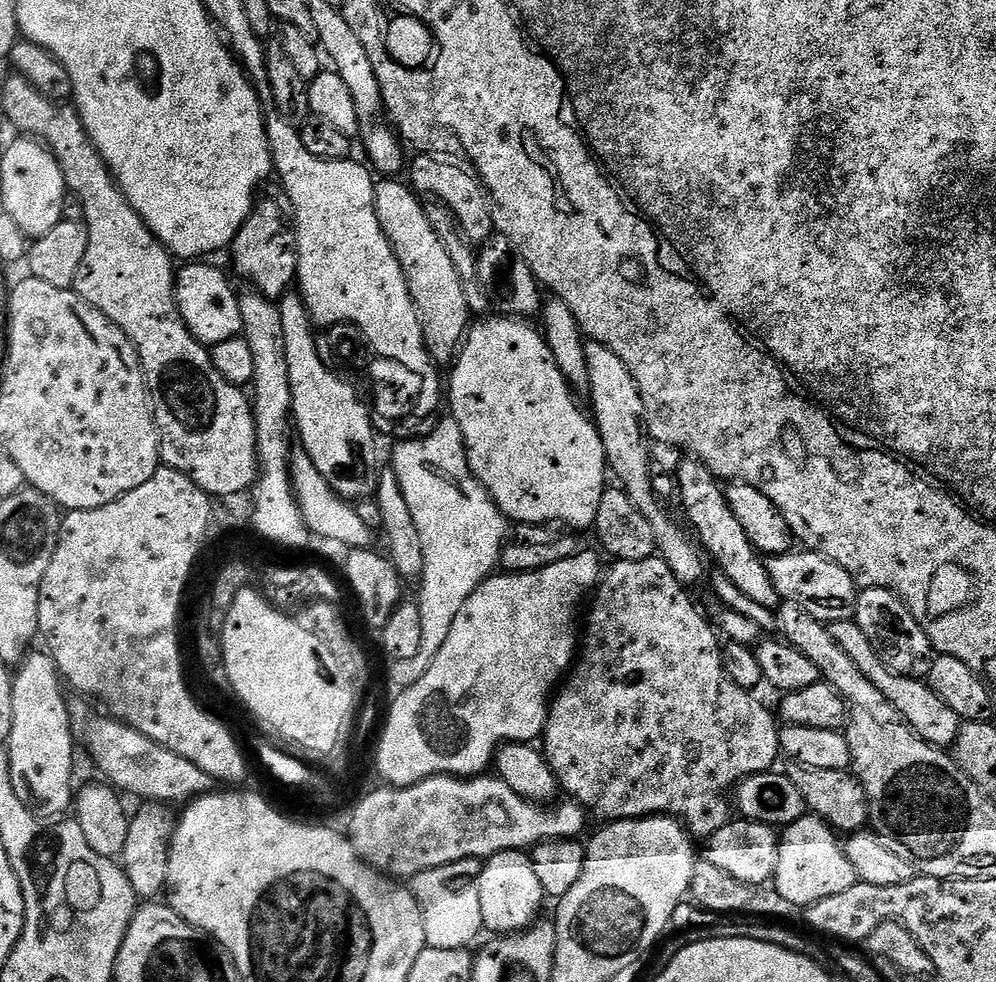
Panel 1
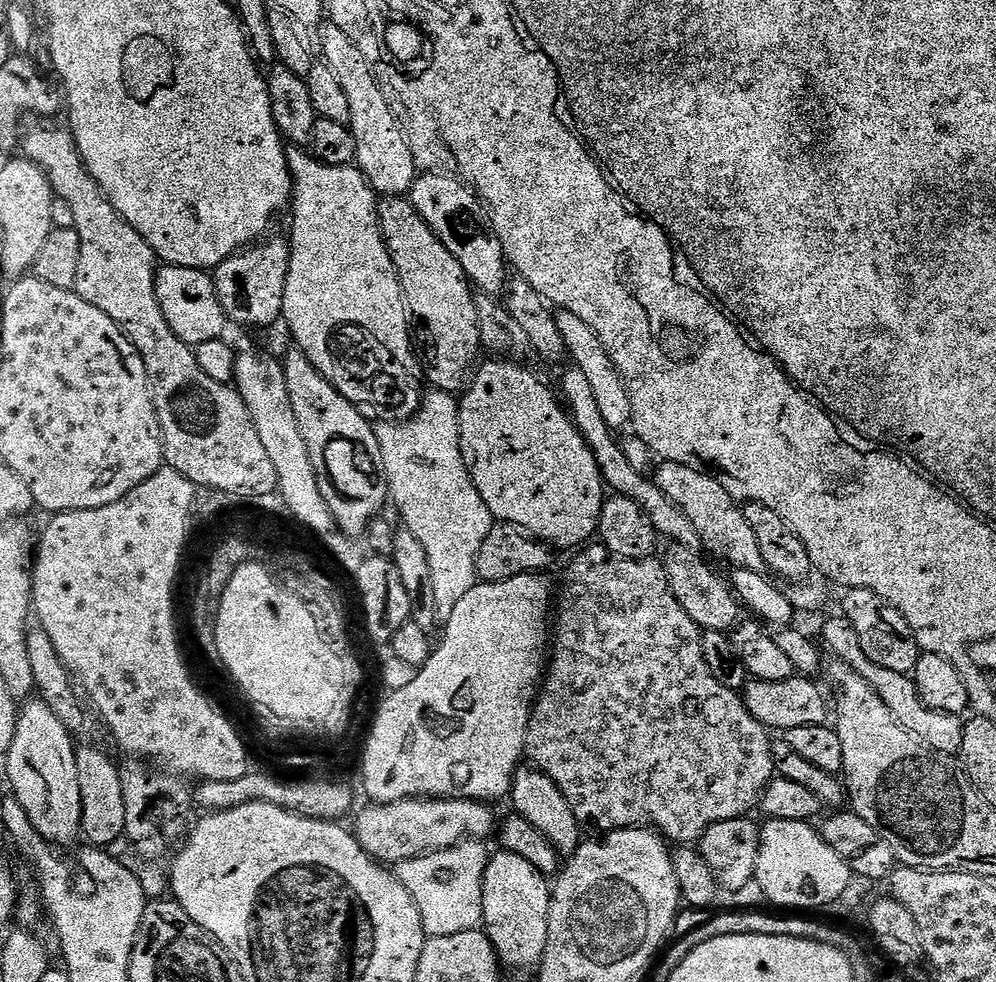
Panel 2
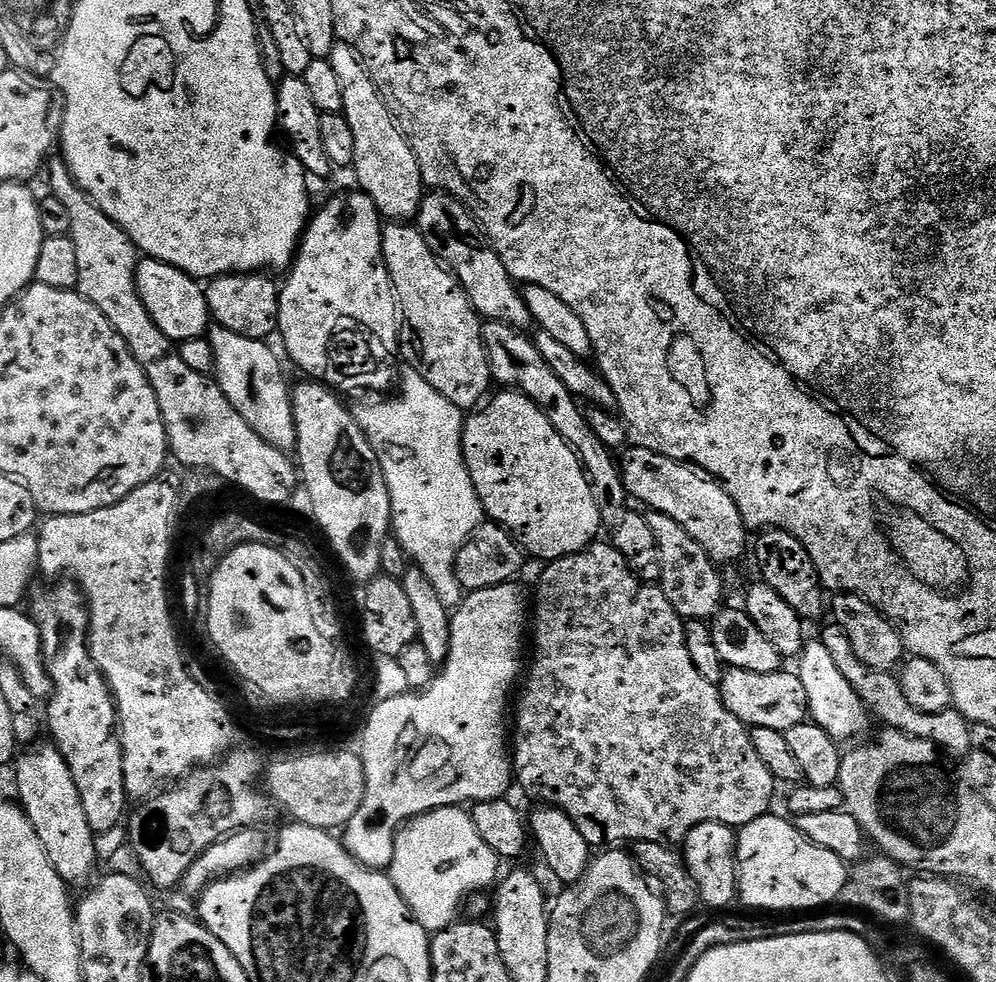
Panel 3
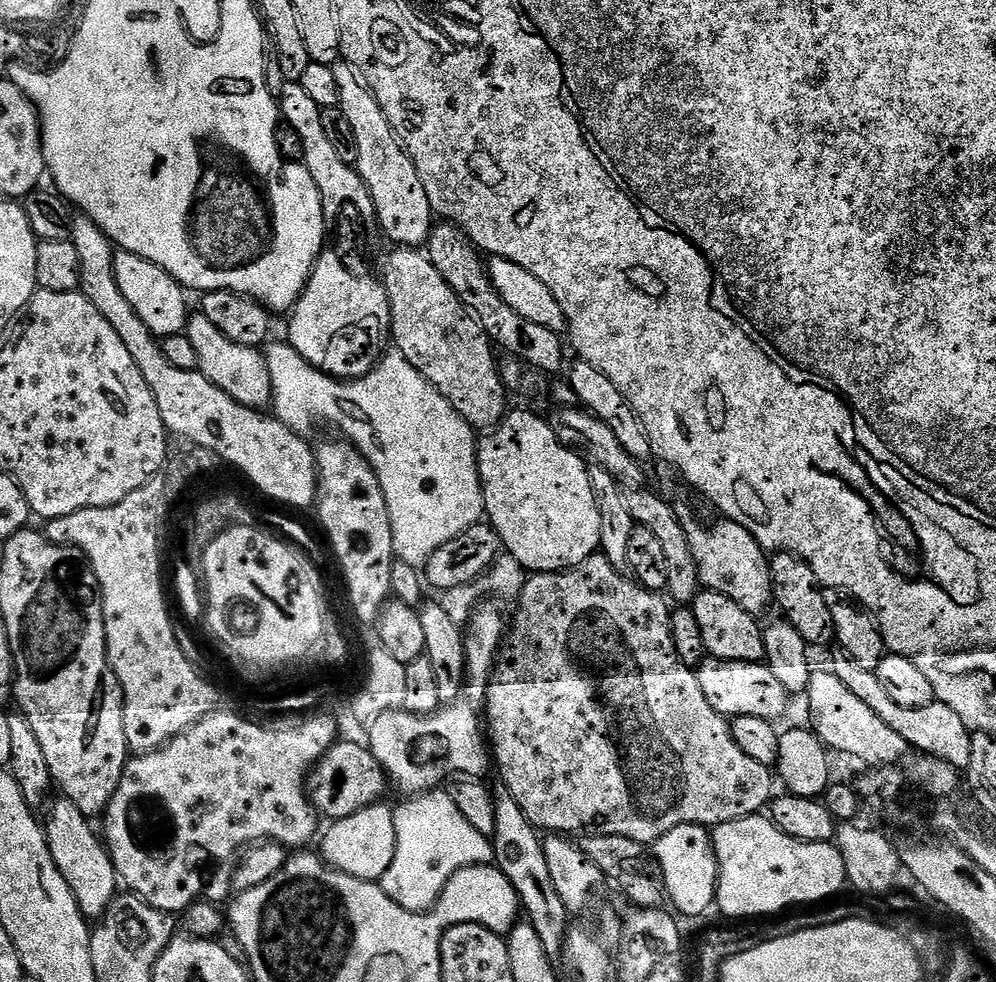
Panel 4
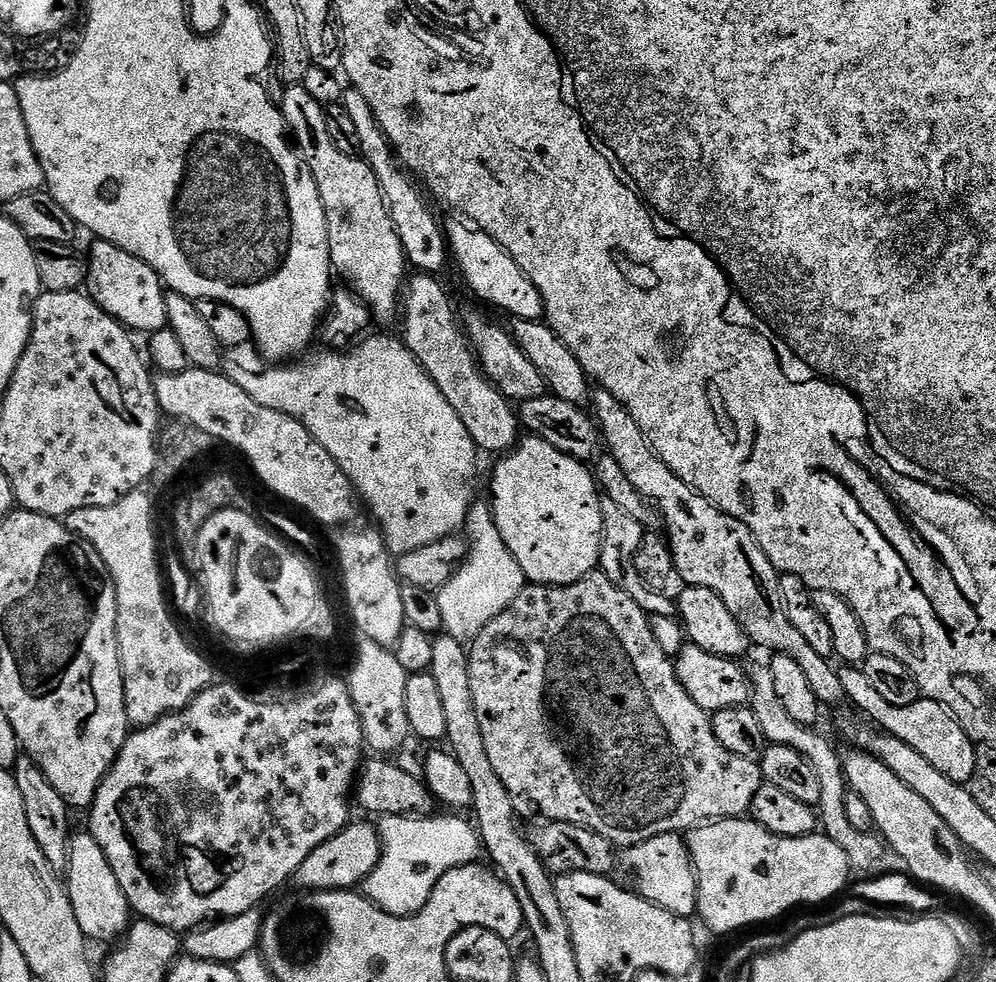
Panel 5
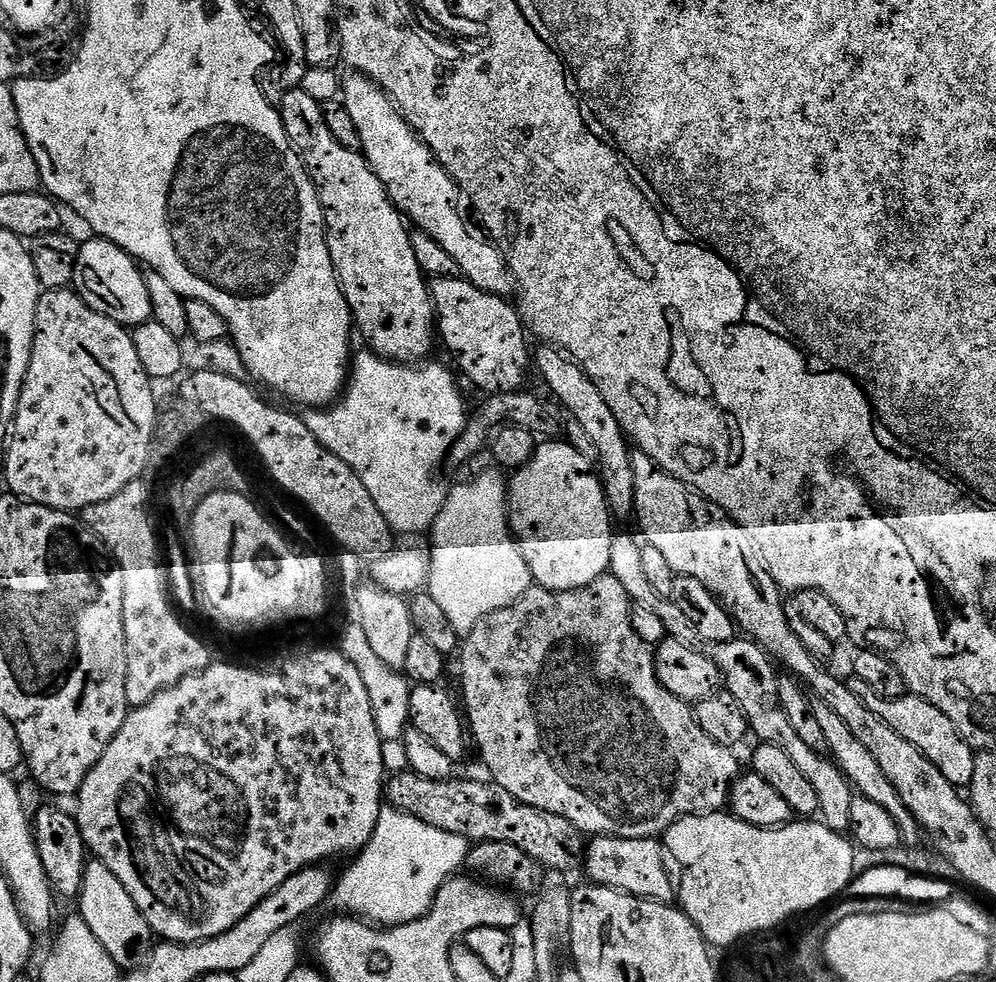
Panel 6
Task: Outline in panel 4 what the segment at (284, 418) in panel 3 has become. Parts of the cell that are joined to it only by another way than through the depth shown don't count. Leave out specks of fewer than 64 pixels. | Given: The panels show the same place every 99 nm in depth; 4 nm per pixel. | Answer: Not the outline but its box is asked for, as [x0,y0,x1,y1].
[186,314,272,410]

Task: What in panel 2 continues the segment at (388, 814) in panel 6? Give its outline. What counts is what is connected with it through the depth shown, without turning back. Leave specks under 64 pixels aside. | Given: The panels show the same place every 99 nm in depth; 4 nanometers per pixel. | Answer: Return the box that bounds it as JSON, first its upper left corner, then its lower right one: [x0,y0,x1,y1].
[398,842,490,937]

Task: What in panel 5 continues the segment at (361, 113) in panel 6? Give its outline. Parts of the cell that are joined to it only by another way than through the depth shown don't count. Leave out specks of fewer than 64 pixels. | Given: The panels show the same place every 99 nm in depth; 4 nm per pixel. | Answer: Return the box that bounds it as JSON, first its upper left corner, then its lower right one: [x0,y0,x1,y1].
[442,219,544,320]

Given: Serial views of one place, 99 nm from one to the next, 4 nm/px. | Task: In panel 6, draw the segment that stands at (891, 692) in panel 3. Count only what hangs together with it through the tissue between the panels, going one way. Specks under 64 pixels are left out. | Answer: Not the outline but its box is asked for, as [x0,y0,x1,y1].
[847,678,976,790]

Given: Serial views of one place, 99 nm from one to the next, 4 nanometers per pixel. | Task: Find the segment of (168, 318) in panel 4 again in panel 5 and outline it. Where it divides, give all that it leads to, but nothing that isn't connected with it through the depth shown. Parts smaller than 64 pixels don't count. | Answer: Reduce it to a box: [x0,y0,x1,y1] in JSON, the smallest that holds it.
[86,240,168,334]

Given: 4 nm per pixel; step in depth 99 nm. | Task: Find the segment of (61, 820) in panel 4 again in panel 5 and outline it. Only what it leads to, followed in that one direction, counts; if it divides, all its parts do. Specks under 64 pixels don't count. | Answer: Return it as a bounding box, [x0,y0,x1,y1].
[66,830,130,941]

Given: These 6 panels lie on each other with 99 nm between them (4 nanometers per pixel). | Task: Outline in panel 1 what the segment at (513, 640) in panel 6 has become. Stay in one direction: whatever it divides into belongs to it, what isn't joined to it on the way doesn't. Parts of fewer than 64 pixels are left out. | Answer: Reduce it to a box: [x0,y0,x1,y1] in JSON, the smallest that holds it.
[542,555,781,842]

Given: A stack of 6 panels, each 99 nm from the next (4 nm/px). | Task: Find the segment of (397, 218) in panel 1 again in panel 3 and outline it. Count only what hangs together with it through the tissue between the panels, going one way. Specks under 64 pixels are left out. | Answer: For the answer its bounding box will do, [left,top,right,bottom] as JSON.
[382,222,494,410]

